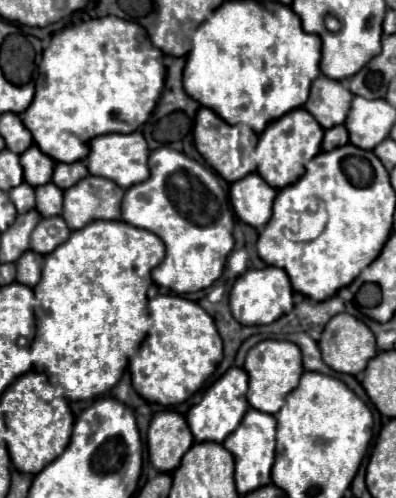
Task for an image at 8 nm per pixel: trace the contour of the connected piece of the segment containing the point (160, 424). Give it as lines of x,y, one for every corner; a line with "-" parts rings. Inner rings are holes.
174,410
158,412
148,428
148,452
158,472
172,472
194,444
183,415

